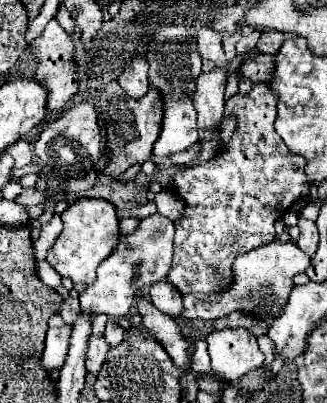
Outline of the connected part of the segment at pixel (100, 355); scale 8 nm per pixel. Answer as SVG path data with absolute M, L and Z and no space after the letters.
M92 336L88 340L88 354L86 354L86 372L90 372L92 376L96 376L100 372L100 366L106 360L106 352L108 352L108 344L104 342L102 336Z

